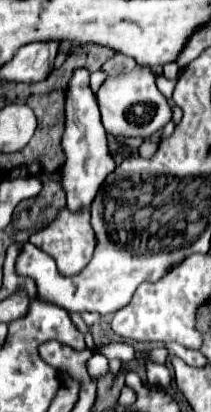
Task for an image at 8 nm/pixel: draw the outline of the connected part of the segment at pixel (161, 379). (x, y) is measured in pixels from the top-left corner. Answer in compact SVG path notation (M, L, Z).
M145 365L147 367L147 383L151 387L167 389L171 383L171 373L165 365Z

